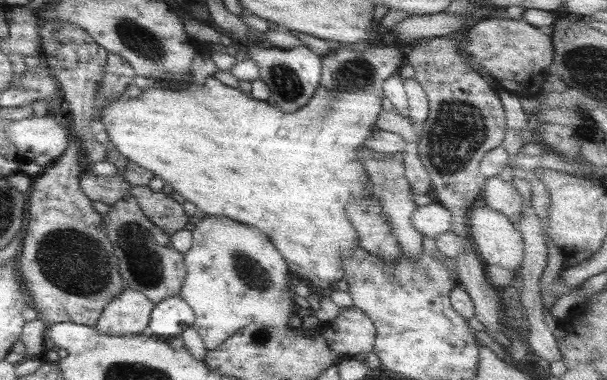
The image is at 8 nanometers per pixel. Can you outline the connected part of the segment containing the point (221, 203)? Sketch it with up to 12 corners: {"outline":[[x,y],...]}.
{"outline":[[395,43],[289,113],[213,76],[105,104],[123,158],[319,289],[358,247]]}

